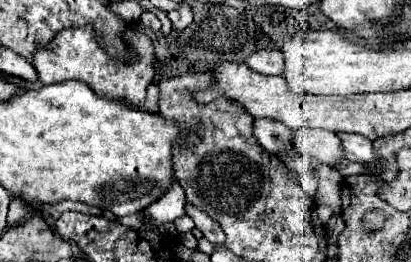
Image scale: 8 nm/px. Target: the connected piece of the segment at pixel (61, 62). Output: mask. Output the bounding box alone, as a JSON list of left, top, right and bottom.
[31,25,153,109]

